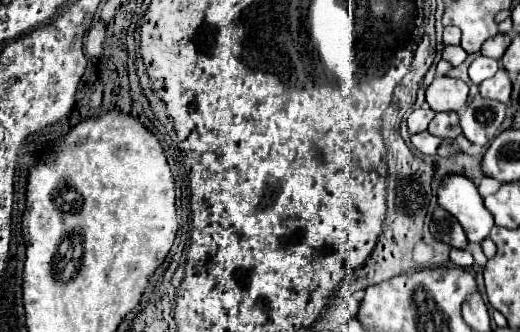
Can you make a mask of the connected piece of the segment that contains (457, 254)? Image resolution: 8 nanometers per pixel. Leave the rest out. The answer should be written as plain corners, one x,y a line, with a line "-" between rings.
451,248
450,261
458,267
468,268
474,264
474,258
467,250

